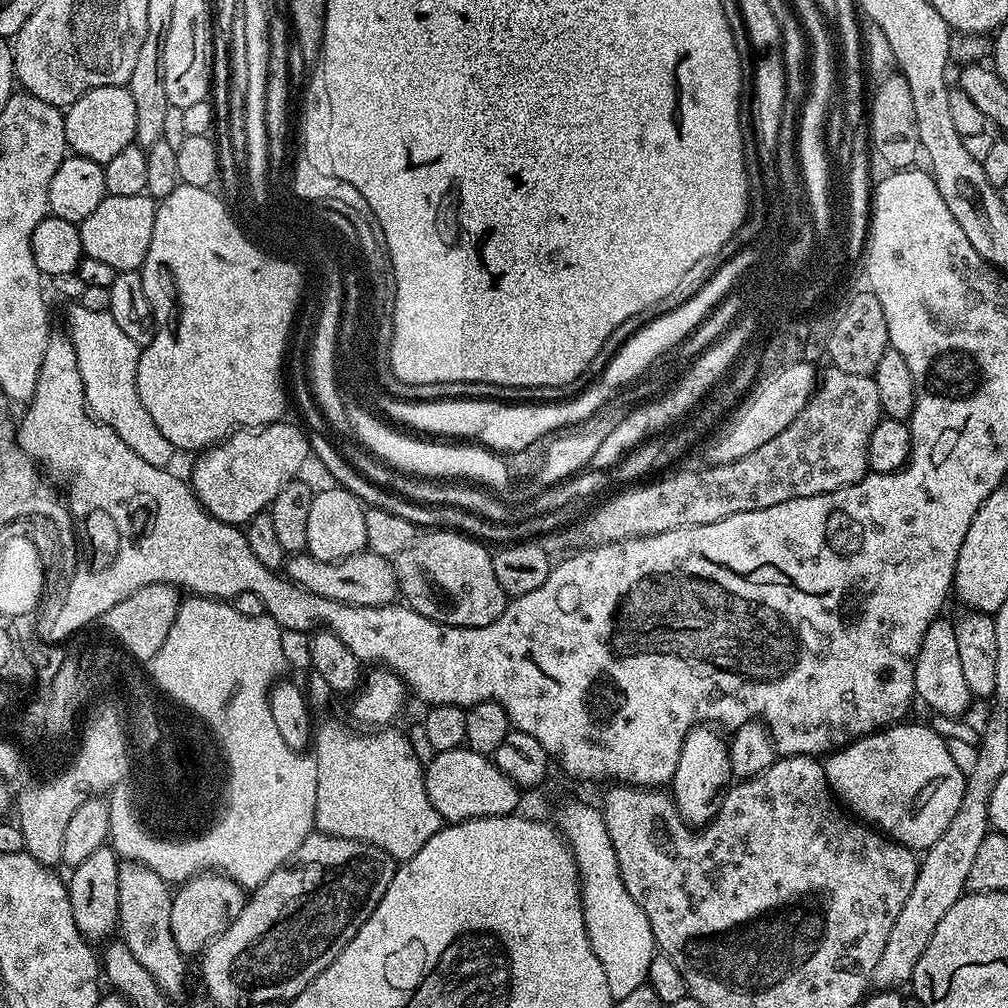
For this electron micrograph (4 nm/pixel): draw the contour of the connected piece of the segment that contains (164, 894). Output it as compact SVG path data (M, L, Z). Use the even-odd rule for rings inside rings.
M123 861L118 874L118 925L119 939L138 958L138 963L158 982L169 1001L183 1001L184 991L188 988L188 964L185 953L174 946L174 933L170 931L170 906L173 893L167 881L144 864Z

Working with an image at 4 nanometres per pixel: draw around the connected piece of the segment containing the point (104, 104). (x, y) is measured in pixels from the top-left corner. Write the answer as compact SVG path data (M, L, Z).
M102 86L82 94L64 112L64 129L69 149L99 164L110 162L136 140L134 98L124 86Z

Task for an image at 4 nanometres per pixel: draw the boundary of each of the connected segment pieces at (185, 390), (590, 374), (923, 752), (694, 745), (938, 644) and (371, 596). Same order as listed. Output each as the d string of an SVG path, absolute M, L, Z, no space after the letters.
M180 184L157 203L154 234L140 272L150 301L155 301L160 292L160 264L168 268L176 283L176 304L180 307L176 336L158 334L143 345L136 371L142 406L146 406L158 430L162 430L173 449L196 454L237 430L255 430L277 423L283 417L280 415L284 407L290 404L289 393L284 393L284 378L286 382L286 349L293 331L288 319L296 299L296 271L253 251L241 225L232 221L227 206L212 190L189 184Z
M703 260L698 262L686 270L686 274L682 278L682 282L672 292L672 300L665 300L665 298L658 298L658 302L654 302L654 306L646 306L644 310L644 316L634 314L634 318L626 318L626 322L622 322L622 326L618 326L618 330L614 330L614 334L610 334L610 338L606 338L606 342L602 342L602 350L598 350L598 354L594 358L591 368L588 368L579 376L574 378L574 382L569 384L563 384L557 388L547 388L546 386L534 386L533 388L527 388L526 386L500 386L496 388L484 388L486 382L474 382L473 380L450 380L449 383L452 388L436 388L436 392L444 392L442 398L458 398L459 400L466 399L480 399L480 400L493 400L496 403L502 403L506 406L526 406L528 403L532 403L534 406L546 406L547 404L559 404L565 400L573 400L576 396L581 395L589 385L595 383L598 379L598 374L603 372L606 365L612 363L612 355L620 349L626 341L632 337L638 330L642 330L642 326L648 324L648 316L658 318L662 314L666 314L670 310L674 310L678 306L682 306L682 302L686 302L694 294L698 294L698 290L702 287L700 282L700 272L704 272L704 276L710 279L714 271L714 265L712 260Z
M904 723L889 725L837 749L825 759L824 772L832 794L855 817L878 829L901 847L920 852L933 845L953 821L964 797L967 777L954 763L946 739L928 724Z
M712 726L691 728L686 734L686 738L682 742L682 750L678 754L678 766L674 770L670 795L676 804L678 814L690 826L709 824L716 817L721 799L733 779L728 745L725 737L722 738L719 734L721 735Z
M937 618L928 625L921 645L918 646L916 665L914 666L914 686L916 696L933 713L950 717L963 717L968 703L974 700L972 691L966 686L966 677L962 675L962 661L958 659L958 640L956 625L950 619Z
M367 550L341 560L319 560L307 554L292 554L286 560L286 576L308 592L354 606L382 606L393 603L398 596L395 563L389 557Z

